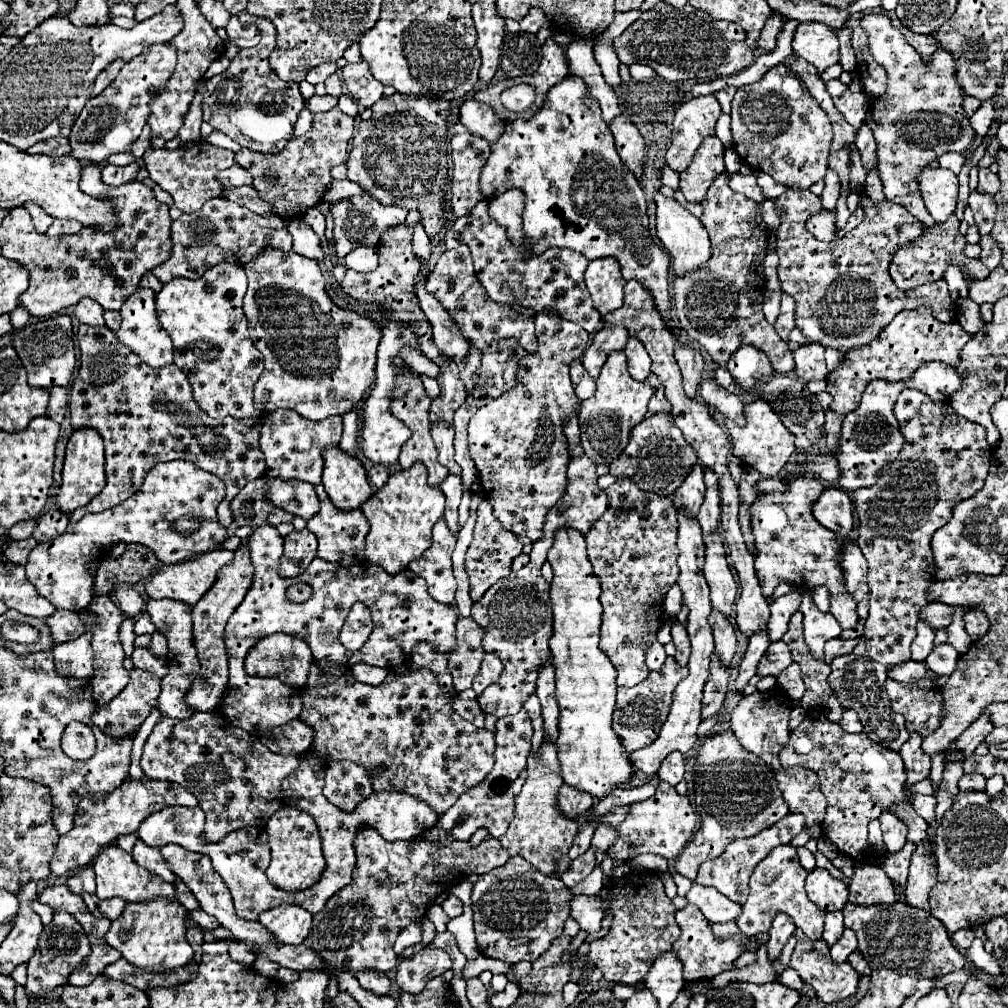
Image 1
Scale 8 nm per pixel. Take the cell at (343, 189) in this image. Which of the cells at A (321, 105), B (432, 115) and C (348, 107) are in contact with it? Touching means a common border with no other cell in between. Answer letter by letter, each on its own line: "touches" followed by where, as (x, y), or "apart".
A: apart
B: touches (358, 185)
C: apart

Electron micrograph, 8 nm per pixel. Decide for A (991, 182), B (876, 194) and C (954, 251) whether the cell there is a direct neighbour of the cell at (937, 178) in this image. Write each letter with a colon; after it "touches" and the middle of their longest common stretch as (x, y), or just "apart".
A: apart
B: apart
C: touches (946, 219)

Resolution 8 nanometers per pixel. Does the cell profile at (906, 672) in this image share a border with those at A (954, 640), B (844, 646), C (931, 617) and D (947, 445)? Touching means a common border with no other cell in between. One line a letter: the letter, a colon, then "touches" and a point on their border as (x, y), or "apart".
A: apart
B: apart
C: apart
D: touches (899, 663)

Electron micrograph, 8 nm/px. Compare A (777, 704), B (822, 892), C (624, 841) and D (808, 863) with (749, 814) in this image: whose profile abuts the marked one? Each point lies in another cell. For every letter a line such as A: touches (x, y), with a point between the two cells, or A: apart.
A: touches (749, 750)
B: apart
C: touches (694, 829)
D: apart

